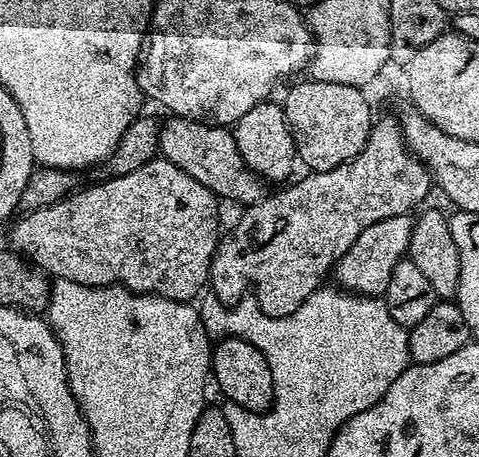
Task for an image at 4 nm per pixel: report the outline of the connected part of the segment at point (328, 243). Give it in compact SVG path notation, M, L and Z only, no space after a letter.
M394 116L383 117L380 121L378 118L372 124L365 147L352 161L341 163L341 167L333 167L329 171L311 171L306 175L308 177L301 178L296 185L288 184L284 193L275 193L272 197L271 194L265 195L257 203L246 206L242 210L243 218L231 229L231 237L224 236L215 246L209 289L215 292L220 306L236 305L250 294L247 292L255 285L253 297L265 315L293 315L305 299L319 292L326 282L323 280L329 277L349 247L353 247L357 235L361 235L365 227L373 227L373 223L381 223L381 219L410 214L410 209L418 210L424 204L422 201L426 199L427 192L433 189L431 173L412 153L407 152L403 130Z

